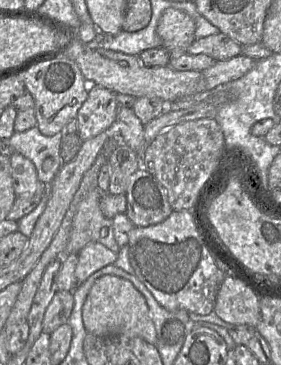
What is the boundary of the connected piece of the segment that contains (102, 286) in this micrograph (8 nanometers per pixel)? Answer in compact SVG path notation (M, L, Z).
M103 275L92 285L82 309L83 323L88 333L97 336L128 335L140 337L156 345L158 336L143 294L131 281L116 275Z

